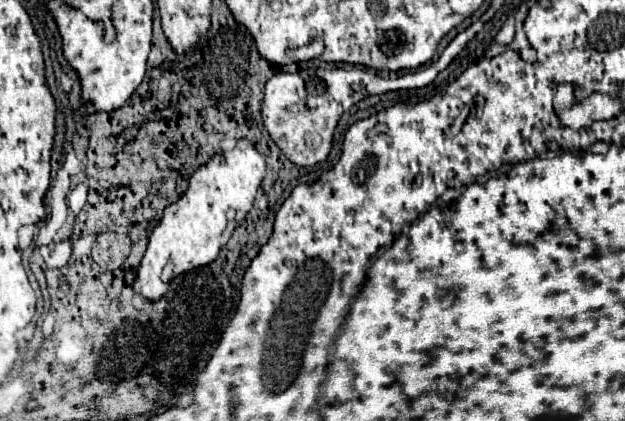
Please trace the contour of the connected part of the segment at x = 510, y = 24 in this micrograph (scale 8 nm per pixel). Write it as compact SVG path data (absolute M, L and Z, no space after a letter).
M508 17L507 20L504 22L504 26L500 28L500 32L496 34L496 42L498 44L502 44L502 46L506 46L506 44L510 44L515 37L515 22L512 17Z

